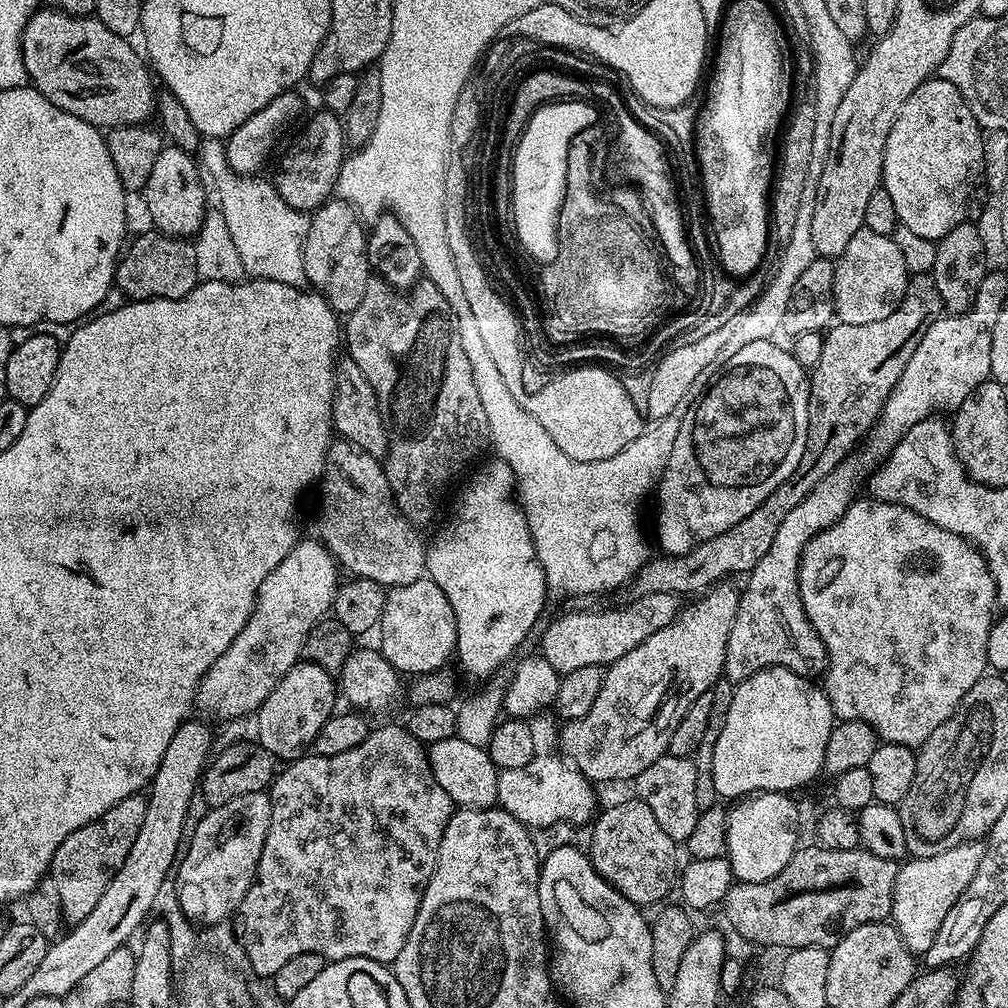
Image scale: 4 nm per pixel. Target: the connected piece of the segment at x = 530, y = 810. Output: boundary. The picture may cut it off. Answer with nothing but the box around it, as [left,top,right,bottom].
[499,754,593,830]

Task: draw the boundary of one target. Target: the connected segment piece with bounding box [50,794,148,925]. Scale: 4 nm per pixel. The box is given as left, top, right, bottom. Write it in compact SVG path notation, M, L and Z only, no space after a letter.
M140 794L122 798L118 806L110 806L102 818L94 818L94 822L74 830L74 834L58 846L52 859L50 879L58 886L58 898L62 898L64 918L69 925L86 918L86 914L98 906L98 898L106 894L106 886L110 886L114 874L118 874L122 862L126 862L130 846L134 846L134 838L138 838L138 830L142 830L147 805L147 799Z

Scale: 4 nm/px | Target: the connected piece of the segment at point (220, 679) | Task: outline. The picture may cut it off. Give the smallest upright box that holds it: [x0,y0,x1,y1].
[196,539,338,720]

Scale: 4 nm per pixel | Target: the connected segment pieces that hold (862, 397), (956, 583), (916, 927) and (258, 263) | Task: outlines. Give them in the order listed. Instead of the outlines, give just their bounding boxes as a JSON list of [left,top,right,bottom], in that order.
[[634,274,944,596],[800,498,997,750],[890,840,984,954],[198,139,309,288]]

